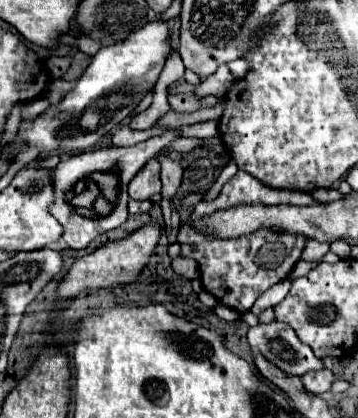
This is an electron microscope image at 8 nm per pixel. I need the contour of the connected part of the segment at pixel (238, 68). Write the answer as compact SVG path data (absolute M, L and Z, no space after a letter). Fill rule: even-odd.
M239 58L239 60L229 62L229 64L227 64L227 68L229 68L229 72L233 74L233 78L235 78L235 80L241 80L241 78L247 74L249 64L247 64L243 58Z

